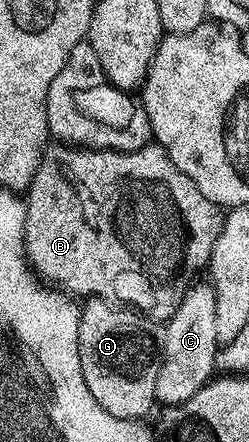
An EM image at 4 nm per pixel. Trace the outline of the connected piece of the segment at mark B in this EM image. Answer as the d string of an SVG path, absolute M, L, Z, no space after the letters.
M61 142L50 143L46 148L43 158L39 162L39 170L35 174L35 178L29 183L27 189L27 199L25 200L25 255L29 262L29 267L42 281L50 280L53 284L58 284L62 288L62 293L68 294L70 297L85 296L84 298L100 298L106 302L116 302L121 306L128 306L130 309L136 310L142 316L148 316L149 319L158 322L168 322L175 314L175 310L179 310L179 302L183 302L183 294L194 283L197 271L204 269L208 265L211 258L211 250L215 246L215 238L219 238L221 227L225 217L222 209L215 202L211 202L207 198L207 194L203 194L203 190L199 190L199 186L195 186L195 182L191 182L191 178L187 178L187 174L183 174L183 170L179 170L179 166L175 166L175 162L171 162L171 158L163 149L157 147L156 143L150 142L144 148L135 150L134 152L111 152L108 150L90 150L80 146L66 146Z

